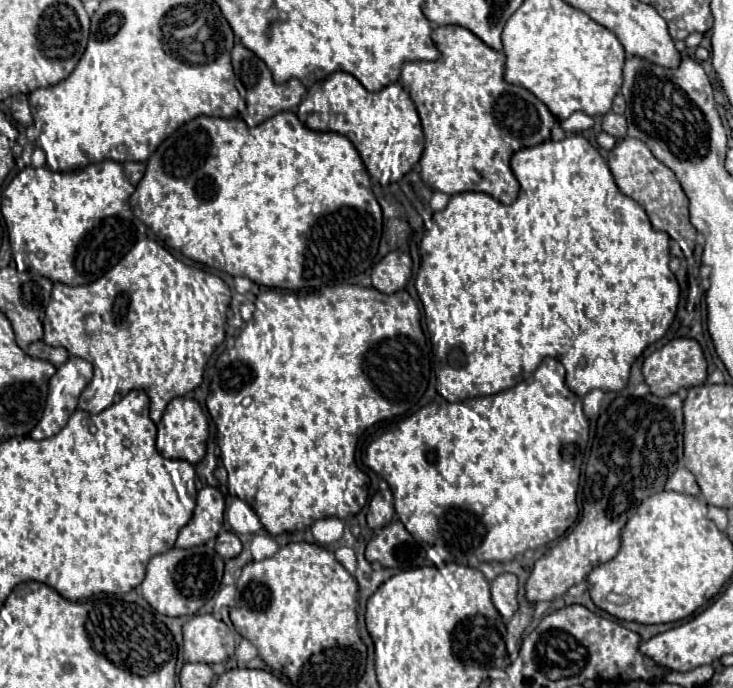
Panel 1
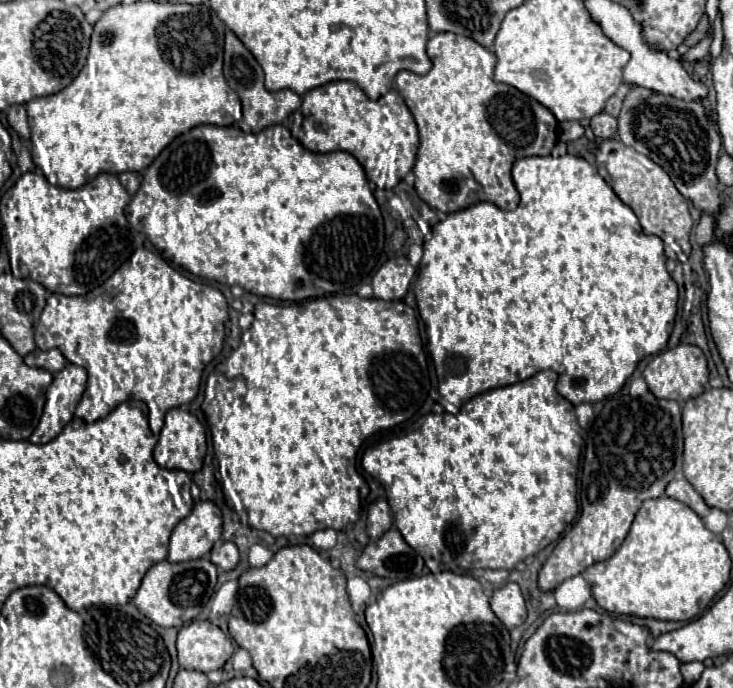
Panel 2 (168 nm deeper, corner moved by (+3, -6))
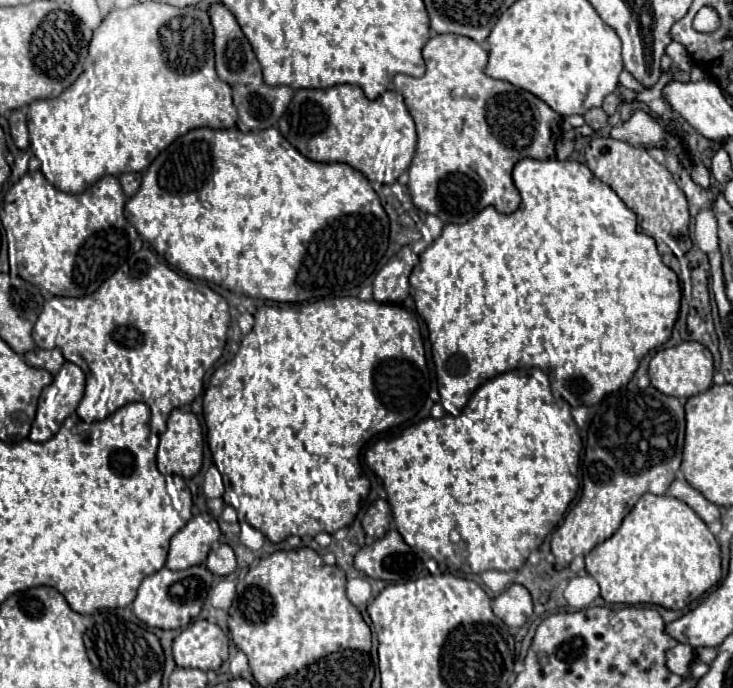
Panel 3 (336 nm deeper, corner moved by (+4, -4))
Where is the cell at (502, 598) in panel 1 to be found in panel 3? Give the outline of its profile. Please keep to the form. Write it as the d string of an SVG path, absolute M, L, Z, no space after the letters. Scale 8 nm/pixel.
M511 584L493 600L493 612L513 630L523 626L533 614L533 602L527 588L521 584Z

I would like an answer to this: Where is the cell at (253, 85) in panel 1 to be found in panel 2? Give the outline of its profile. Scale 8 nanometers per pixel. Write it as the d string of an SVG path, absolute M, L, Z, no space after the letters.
M226 30L224 38L224 78L228 86L238 94L240 104L242 104L241 129L246 132L260 132L268 126L280 124L284 118L288 118L298 106L300 106L300 96L292 90L278 90L278 92L268 92L264 88L264 74L252 52L238 40L238 36L230 30Z

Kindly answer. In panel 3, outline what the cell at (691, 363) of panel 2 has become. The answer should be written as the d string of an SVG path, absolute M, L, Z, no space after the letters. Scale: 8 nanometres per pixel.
M683 342L679 346L673 346L673 348L665 348L665 350L659 350L651 362L649 362L649 378L651 378L651 384L667 394L667 396L675 396L675 398L691 398L691 396L697 396L701 392L705 392L709 386L711 386L711 378L713 378L713 356L711 352L699 344L699 342Z

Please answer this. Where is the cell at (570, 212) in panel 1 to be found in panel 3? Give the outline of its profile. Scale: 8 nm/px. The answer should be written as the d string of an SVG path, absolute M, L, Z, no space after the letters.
M523 158L513 168L513 182L517 184L517 190L521 196L521 204L511 214L499 214L493 206L487 206L481 210L475 218L471 218L465 224L447 224L437 240L433 240L431 246L419 256L419 264L413 268L409 276L410 295L415 302L416 313L425 320L429 328L429 340L433 344L433 362L437 372L437 384L444 410L453 416L458 416L460 410L469 400L475 388L479 388L483 382L509 372L517 368L541 368L549 380L551 386L559 388L565 386L563 398L569 400L571 406L593 406L603 400L605 396L625 386L641 358L653 350L663 346L671 338L673 324L679 314L679 300L681 300L681 286L677 274L667 268L657 252L657 244L651 236L637 234L637 218L635 214L623 204L623 200L599 178L591 174L591 170L577 162L577 160L535 160L535 158Z

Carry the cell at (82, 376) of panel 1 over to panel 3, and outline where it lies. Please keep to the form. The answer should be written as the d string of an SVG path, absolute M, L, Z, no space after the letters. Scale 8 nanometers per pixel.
M65 362L53 382L43 390L39 398L37 416L29 438L33 442L49 440L63 420L75 412L85 390L85 374L79 366Z

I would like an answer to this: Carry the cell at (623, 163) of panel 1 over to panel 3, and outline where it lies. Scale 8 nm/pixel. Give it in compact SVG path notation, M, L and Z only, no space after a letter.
M597 136L585 148L587 166L591 172L611 186L617 196L637 214L637 230L653 236L661 255L673 253L680 258L691 249L689 240L689 206L683 190L675 184L671 172L659 164L645 148L629 146L615 138Z

